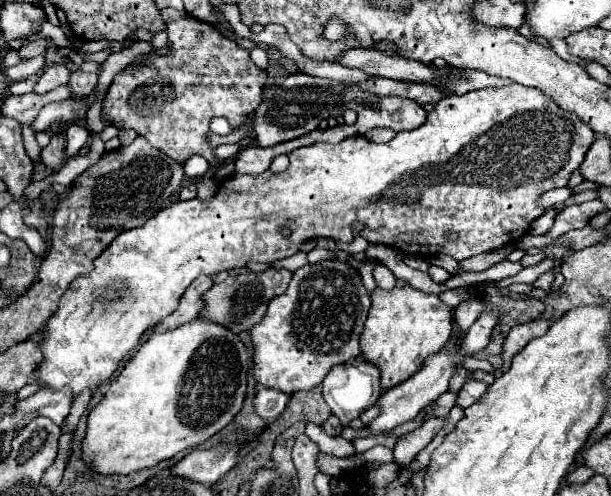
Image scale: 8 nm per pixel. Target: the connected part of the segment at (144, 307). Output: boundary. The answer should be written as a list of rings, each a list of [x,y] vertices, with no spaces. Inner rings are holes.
[[[509,85],[509,87],[487,87],[487,89],[477,89],[477,91],[469,91],[465,95],[451,95],[441,99],[433,111],[429,113],[427,121],[413,131],[399,131],[395,135],[395,139],[391,139],[389,143],[373,143],[363,135],[357,137],[349,137],[337,145],[331,143],[315,143],[309,147],[299,147],[291,153],[291,165],[283,171],[283,173],[271,173],[269,169],[261,175],[239,175],[235,173],[233,177],[229,177],[221,189],[215,193],[215,197],[211,197],[209,201],[201,201],[201,199],[191,199],[191,201],[175,201],[173,205],[169,205],[167,209],[161,209],[155,217],[151,217],[151,221],[147,221],[145,225],[137,227],[137,229],[129,229],[127,233],[119,233],[119,237],[115,237],[115,241],[111,241],[111,245],[93,261],[95,269],[87,275],[81,275],[77,279],[71,281],[69,289],[63,293],[61,301],[59,301],[59,311],[47,321],[45,329],[43,329],[43,341],[41,341],[41,351],[43,351],[43,361],[39,363],[33,381],[39,381],[47,387],[53,389],[61,389],[63,385],[69,385],[75,393],[73,397],[77,397],[85,387],[97,389],[99,385],[107,383],[107,379],[113,375],[113,371],[117,369],[119,361],[139,343],[141,335],[147,329],[153,329],[163,317],[167,317],[169,313],[173,313],[179,305],[181,295],[185,293],[185,289],[203,273],[203,275],[215,275],[219,271],[229,271],[233,267],[247,267],[247,263],[255,261],[255,263],[273,263],[277,259],[285,259],[291,257],[299,251],[299,245],[309,241],[309,239],[317,239],[317,237],[329,237],[329,239],[337,239],[343,243],[351,243],[355,239],[353,231],[351,231],[351,223],[353,221],[363,221],[367,223],[367,229],[361,231],[361,237],[367,239],[373,245],[387,245],[387,247],[395,247],[403,253],[409,255],[449,255],[457,261],[469,259],[473,255],[491,251],[491,249],[499,249],[505,247],[505,243],[517,241],[521,239],[531,223],[545,215],[545,207],[539,205],[539,197],[555,187],[563,187],[567,185],[571,173],[583,163],[587,149],[591,147],[591,143],[595,141],[595,133],[591,131],[591,127],[587,127],[577,115],[561,111],[545,93],[541,93],[539,89],[533,87],[523,87],[523,85]],[[283,229],[289,229],[289,235],[283,235]],[[449,231],[457,231],[459,239],[457,243],[447,241],[447,233]]]

